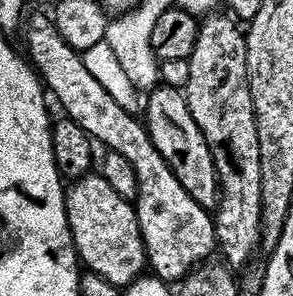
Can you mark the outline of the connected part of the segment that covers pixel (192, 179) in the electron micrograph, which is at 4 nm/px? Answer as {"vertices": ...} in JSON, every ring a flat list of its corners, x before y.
{"vertices":[[162,84,155,87,147,96,150,97,146,100,144,123,156,150,168,162,169,168,176,174,176,178,188,190,192,198,195,198,204,209,215,209,219,188,213,156,204,134,188,110,185,93,179,88]]}

